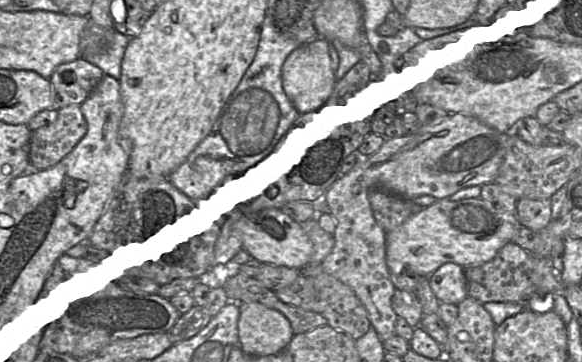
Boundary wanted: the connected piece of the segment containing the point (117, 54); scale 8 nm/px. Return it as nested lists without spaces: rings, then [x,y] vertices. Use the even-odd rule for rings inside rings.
[[[116,30],[107,31],[107,46],[103,51],[81,56],[82,59],[99,67],[105,76],[119,80],[121,85],[122,63],[131,38]]]

